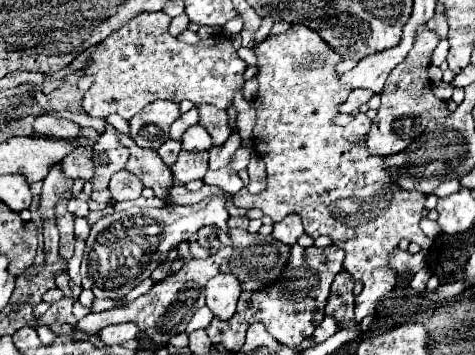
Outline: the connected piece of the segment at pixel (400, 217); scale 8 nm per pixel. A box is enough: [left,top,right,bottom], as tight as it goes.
[233,24,431,324]

